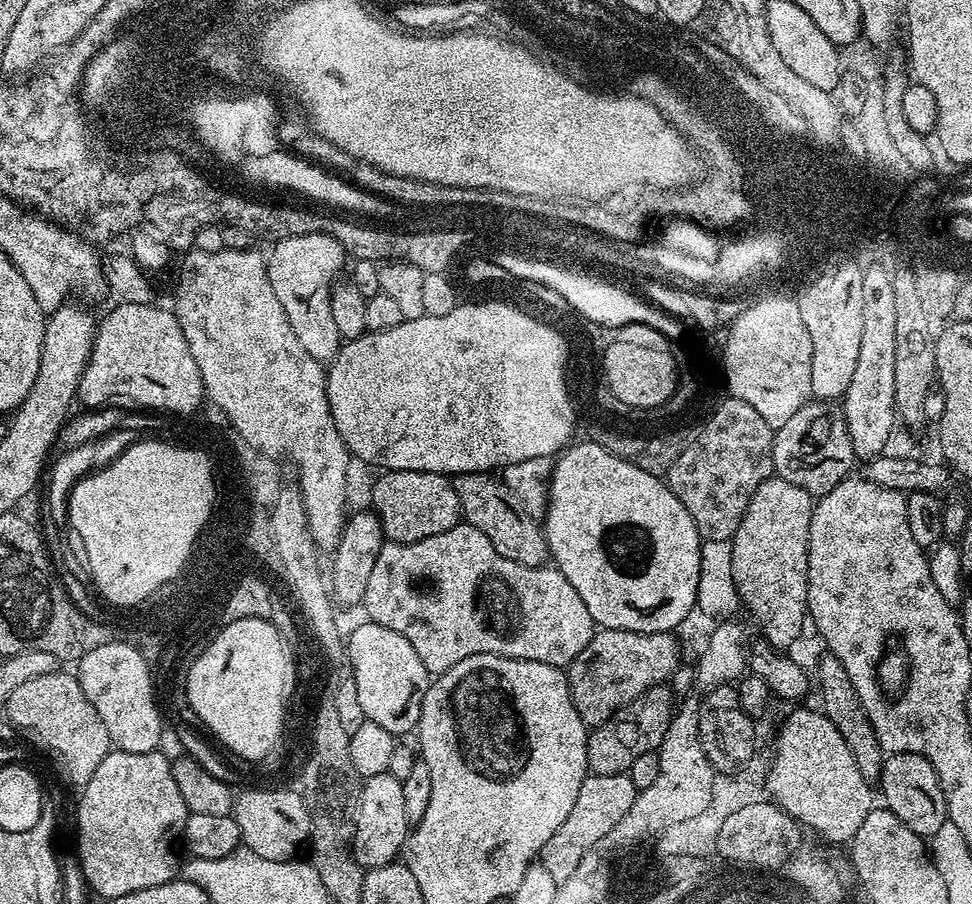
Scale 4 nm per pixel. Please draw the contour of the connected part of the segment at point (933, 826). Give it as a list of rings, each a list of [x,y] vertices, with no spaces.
[[[893,752],[885,755],[879,791],[884,795],[883,807],[902,818],[902,822],[906,822],[906,826],[910,826],[910,830],[914,830],[914,834],[921,838],[931,838],[938,834],[939,828],[948,821],[946,798],[942,794],[938,774],[934,774],[934,766],[930,766],[922,754]]]

